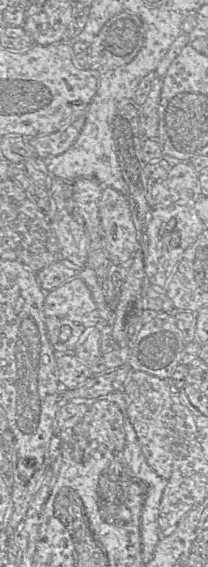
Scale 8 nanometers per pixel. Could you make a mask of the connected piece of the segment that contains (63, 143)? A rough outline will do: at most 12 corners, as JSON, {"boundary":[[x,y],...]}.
{"boundary":[[86,114],[49,135],[30,138],[38,157],[67,151],[85,124]]}

